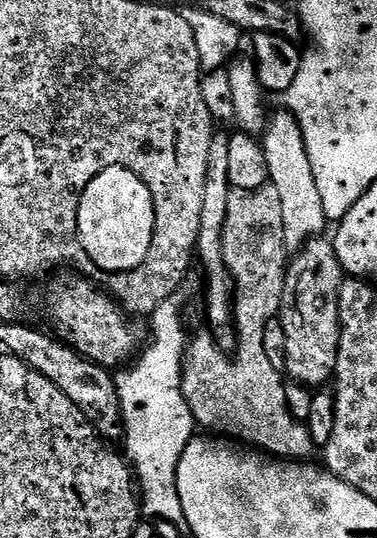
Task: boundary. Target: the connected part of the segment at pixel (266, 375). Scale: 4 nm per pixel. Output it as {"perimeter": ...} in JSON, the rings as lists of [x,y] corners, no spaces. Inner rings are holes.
{"perimeter":[[[266,185],[258,191],[234,190],[229,196],[229,212],[225,218],[225,230],[221,232],[221,245],[225,270],[231,276],[235,288],[233,300],[233,323],[237,327],[237,352],[233,363],[217,348],[217,343],[209,335],[197,335],[188,340],[185,358],[181,365],[181,392],[193,414],[193,422],[198,428],[206,427],[206,432],[217,437],[248,445],[264,454],[286,461],[305,461],[315,450],[313,438],[304,422],[294,419],[286,400],[286,384],[281,383],[283,375],[273,368],[273,359],[265,348],[265,326],[278,318],[281,298],[285,292],[287,254],[281,242],[287,236],[283,229],[283,209],[277,188]]]}

